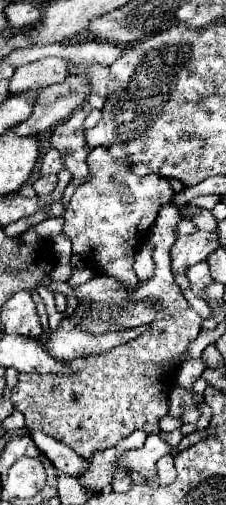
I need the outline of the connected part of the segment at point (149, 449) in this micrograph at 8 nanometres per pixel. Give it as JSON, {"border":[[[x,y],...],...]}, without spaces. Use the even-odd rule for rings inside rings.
{"border":[[[148,436],[142,448],[124,452],[120,464],[124,464],[130,470],[136,470],[138,474],[142,474],[148,480],[148,478],[156,476],[156,462],[170,452],[172,452],[172,448],[160,436]]]}

